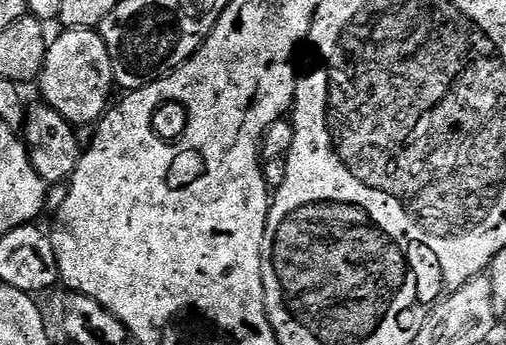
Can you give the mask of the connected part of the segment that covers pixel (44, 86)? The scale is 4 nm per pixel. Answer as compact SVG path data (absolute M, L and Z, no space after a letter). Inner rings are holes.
M67 28L60 34L62 36L45 49L45 61L39 77L40 99L59 110L59 114L63 114L69 124L96 125L110 107L109 95L115 92L111 54L107 54L107 46L100 31L92 28Z

